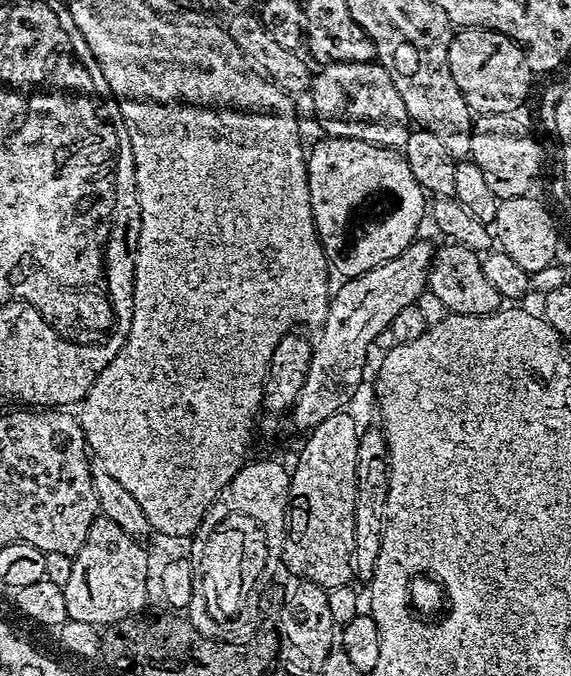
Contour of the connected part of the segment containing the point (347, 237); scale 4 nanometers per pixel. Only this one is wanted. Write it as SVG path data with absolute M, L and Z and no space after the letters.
M325 135L323 139L313 148L311 145L306 156L310 206L316 233L320 235L329 265L335 271L337 268L341 277L355 278L374 270L374 266L382 266L382 262L390 262L390 258L398 258L398 254L402 254L402 250L417 239L419 232L416 231L424 220L424 212L426 216L426 192L415 180L405 157L397 149L383 148L358 138Z

